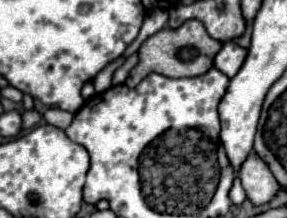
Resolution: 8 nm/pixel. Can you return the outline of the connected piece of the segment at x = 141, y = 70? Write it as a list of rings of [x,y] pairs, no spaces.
[[[186,21],[182,27],[178,29],[162,29],[156,35],[148,37],[142,47],[138,49],[138,65],[130,71],[126,85],[128,87],[136,87],[148,73],[160,73],[164,77],[196,77],[206,73],[212,63],[214,63],[214,55],[220,51],[222,43],[218,43],[216,39],[212,39],[204,25],[200,21]]]

